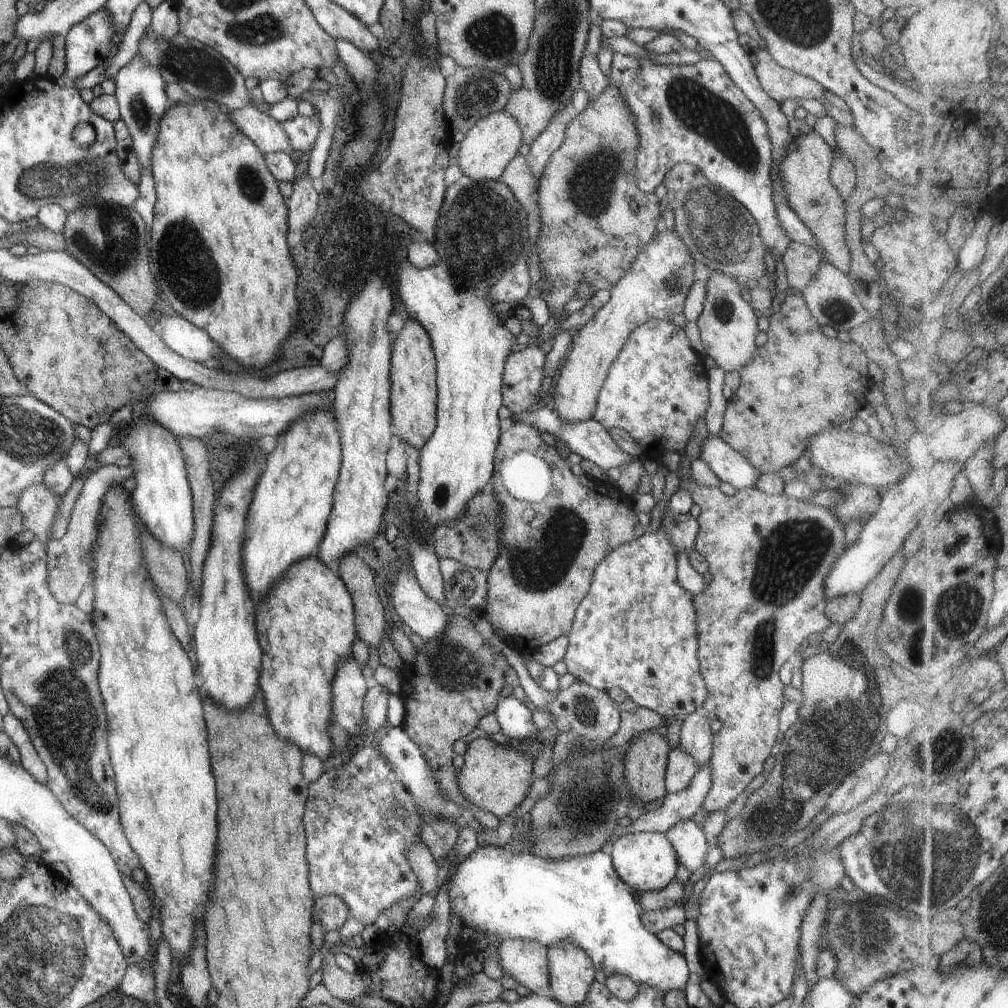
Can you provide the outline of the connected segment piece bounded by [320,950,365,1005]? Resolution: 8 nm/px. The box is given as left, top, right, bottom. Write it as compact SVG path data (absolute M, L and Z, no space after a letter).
M329 950L323 951L323 958L321 960L321 970L322 970L322 986L331 994L331 997L335 999L340 999L341 1000L341 1005L342 1005L342 1000L351 1000L352 998L359 998L363 995L363 992L361 990L365 990L363 988L363 984L361 984L360 980L358 979L357 974L347 974L347 972L344 972L335 964L334 961L334 954L330 952Z

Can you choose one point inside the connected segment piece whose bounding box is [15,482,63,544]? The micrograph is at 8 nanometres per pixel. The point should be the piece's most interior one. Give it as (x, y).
(37, 504)

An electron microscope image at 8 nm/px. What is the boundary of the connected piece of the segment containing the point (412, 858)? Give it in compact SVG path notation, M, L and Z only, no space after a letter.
M419 841L413 842L404 853L413 874L415 874L422 895L428 893L434 899L436 892L436 876L438 867L428 848Z

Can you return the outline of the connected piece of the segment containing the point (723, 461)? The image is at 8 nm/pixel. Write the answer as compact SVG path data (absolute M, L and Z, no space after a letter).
M709 435L703 440L698 458L708 464L719 481L729 484L736 491L753 488L759 476L757 470L739 452L717 436Z

